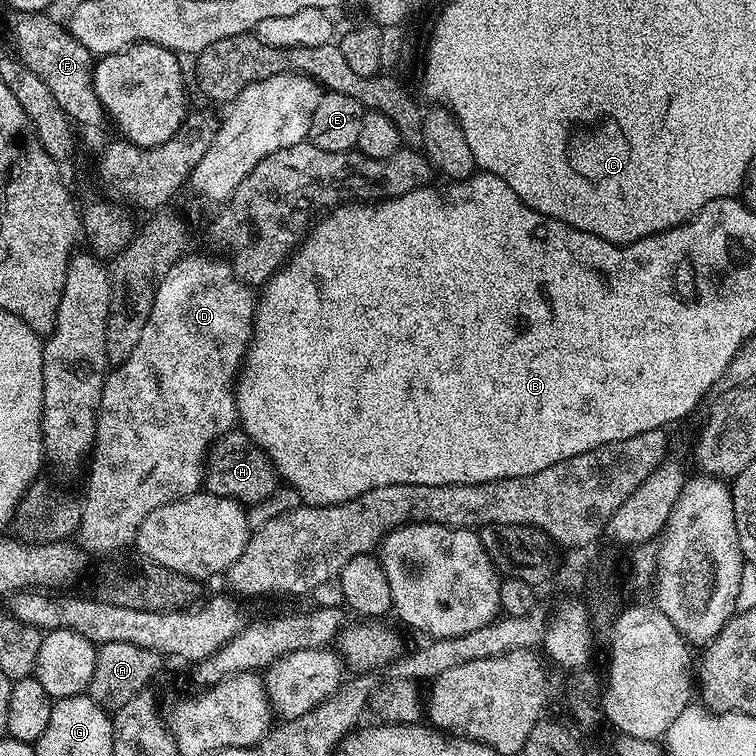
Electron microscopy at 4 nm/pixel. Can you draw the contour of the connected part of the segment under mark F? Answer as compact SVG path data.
M12 12L8 20L8 40L12 43L15 59L24 64L42 82L46 82L46 90L54 94L54 102L62 106L64 113L77 125L85 124L88 128L96 128L100 123L105 123L104 108L98 102L98 96L92 85L92 69L94 57L90 50L86 50L73 36L68 35L67 29L58 21L51 20L48 12Z

